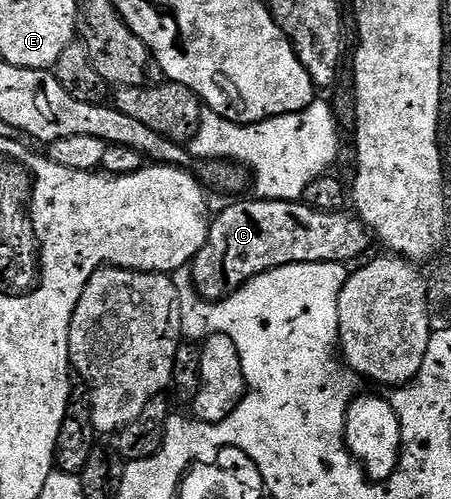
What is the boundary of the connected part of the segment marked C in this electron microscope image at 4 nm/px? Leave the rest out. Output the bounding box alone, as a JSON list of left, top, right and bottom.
[192,199,372,301]

